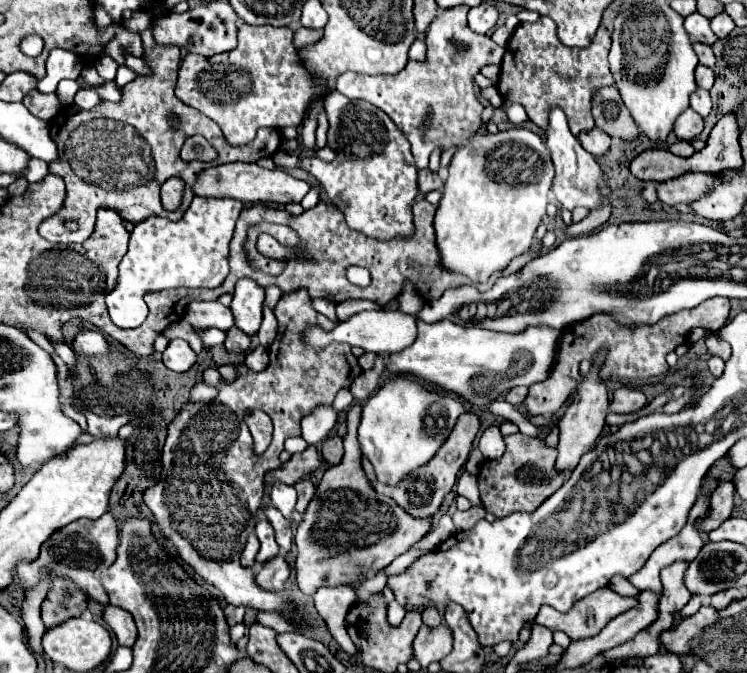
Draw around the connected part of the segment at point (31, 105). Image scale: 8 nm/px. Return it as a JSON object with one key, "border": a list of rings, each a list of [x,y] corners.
{"border":[[[36,88],[24,96],[24,106],[40,120],[50,120],[54,112],[60,110],[60,102],[56,94],[42,94]]]}

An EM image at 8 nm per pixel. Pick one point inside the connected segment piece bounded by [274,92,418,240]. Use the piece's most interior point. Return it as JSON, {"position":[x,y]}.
{"position":[373,178]}

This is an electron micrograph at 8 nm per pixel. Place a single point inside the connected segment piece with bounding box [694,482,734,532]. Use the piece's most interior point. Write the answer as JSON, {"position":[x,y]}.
{"position":[722,502]}

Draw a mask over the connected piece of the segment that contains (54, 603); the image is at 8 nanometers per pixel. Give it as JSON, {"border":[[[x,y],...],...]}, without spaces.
{"border":[[[58,578],[52,582],[52,588],[41,605],[41,619],[48,628],[52,628],[67,619],[80,617],[86,610],[88,594],[74,586],[68,578]]]}

